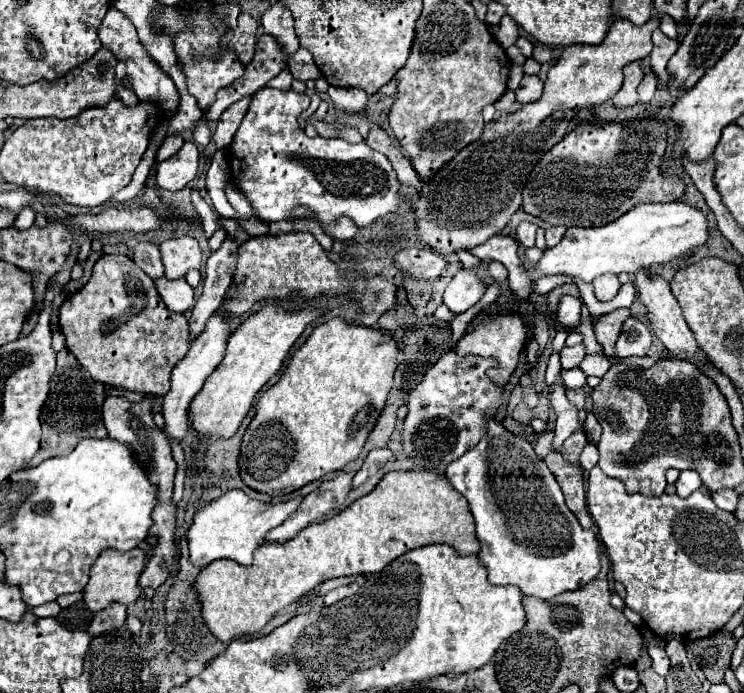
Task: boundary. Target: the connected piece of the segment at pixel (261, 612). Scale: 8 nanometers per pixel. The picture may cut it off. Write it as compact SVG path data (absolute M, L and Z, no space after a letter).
M431 470L387 472L367 496L337 516L309 524L283 544L265 542L249 568L233 560L211 562L201 570L195 588L209 630L221 642L229 642L261 632L281 608L325 580L381 572L397 556L429 544L447 544L461 556L477 554L473 516L465 498L447 484L445 476Z

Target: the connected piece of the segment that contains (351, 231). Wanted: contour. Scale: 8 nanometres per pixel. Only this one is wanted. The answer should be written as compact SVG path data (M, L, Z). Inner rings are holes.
M341 218L333 228L325 228L325 226L323 226L323 230L325 230L327 234L335 236L337 240L349 240L349 238L353 238L353 236L357 234L359 228L357 228L349 218Z

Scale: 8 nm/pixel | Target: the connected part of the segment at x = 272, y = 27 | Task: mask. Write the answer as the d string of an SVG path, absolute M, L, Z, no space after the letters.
M275 2L265 12L261 24L263 24L263 30L267 34L271 34L287 54L293 54L299 50L299 40L297 40L295 26L293 26L293 16L279 2Z

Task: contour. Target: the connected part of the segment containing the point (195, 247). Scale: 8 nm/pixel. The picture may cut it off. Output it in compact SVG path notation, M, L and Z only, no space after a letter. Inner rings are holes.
M191 236L165 240L159 246L159 250L161 250L161 256L163 256L167 280L185 278L185 274L189 270L201 268L201 248L199 248L199 242Z

